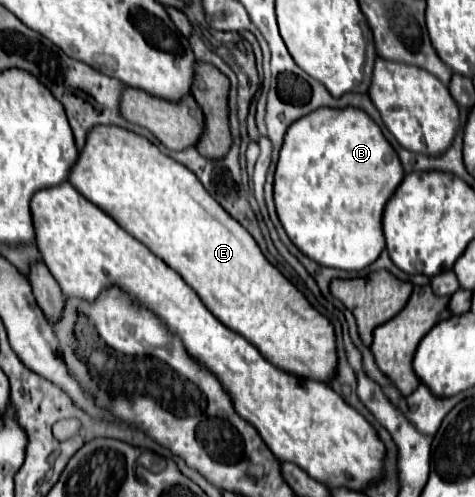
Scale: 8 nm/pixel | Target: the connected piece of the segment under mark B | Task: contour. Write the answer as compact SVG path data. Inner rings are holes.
M321 107L297 119L297 123L293 123L293 127L289 127L285 135L285 143L281 147L275 171L277 215L289 239L307 257L325 267L359 271L371 265L385 249L381 215L387 199L393 195L401 179L403 167L395 149L383 137L379 125L363 109Z

